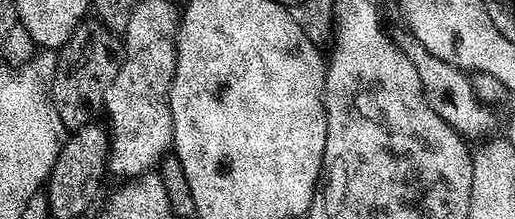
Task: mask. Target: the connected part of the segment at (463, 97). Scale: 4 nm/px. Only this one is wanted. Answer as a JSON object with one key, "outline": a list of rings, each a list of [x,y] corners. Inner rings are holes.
{"outline":[[[407,29],[401,31],[401,35],[395,36],[395,41],[406,53],[406,57],[410,57],[414,69],[418,69],[418,81],[422,81],[422,93],[426,97],[430,109],[434,109],[434,113],[438,113],[438,117],[442,117],[442,121],[446,121],[446,125],[450,125],[457,133],[463,135],[465,140],[480,141],[491,136],[495,132],[492,130],[496,127],[496,115],[492,112],[495,110],[476,96],[471,78],[459,67],[434,57],[434,53],[426,50],[412,36],[411,31]]]}

